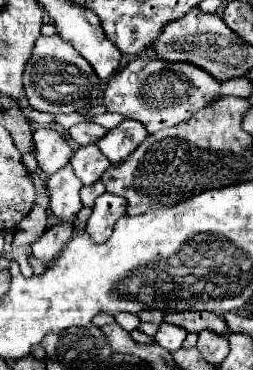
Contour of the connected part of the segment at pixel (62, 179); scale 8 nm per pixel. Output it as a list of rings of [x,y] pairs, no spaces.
[[[66,164],[62,170],[54,172],[46,182],[48,194],[50,194],[50,210],[66,222],[72,222],[74,214],[82,208],[78,190],[82,188],[82,182],[74,176],[70,164]]]

